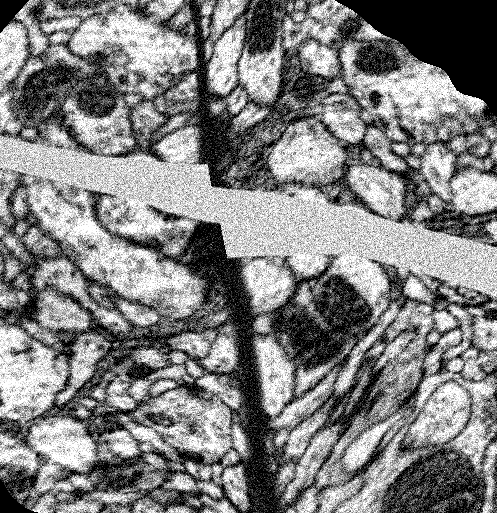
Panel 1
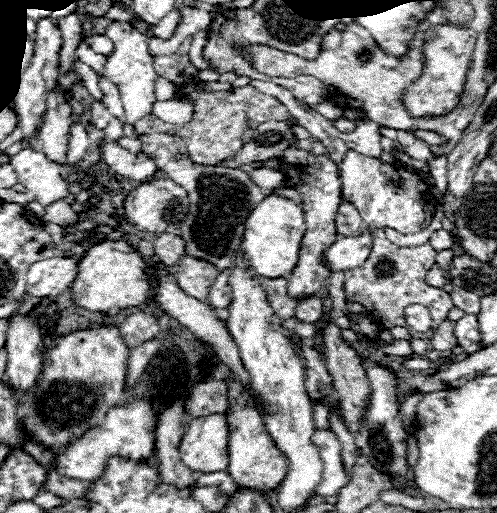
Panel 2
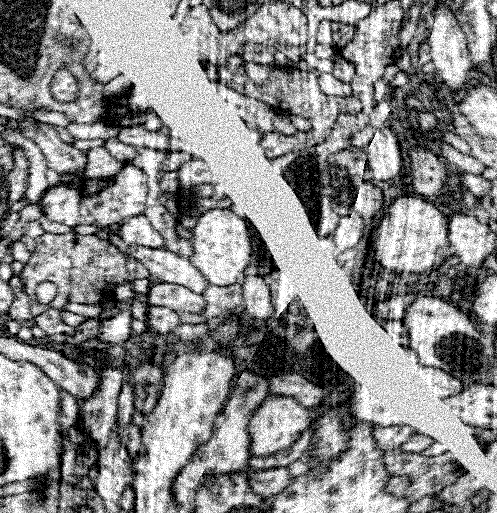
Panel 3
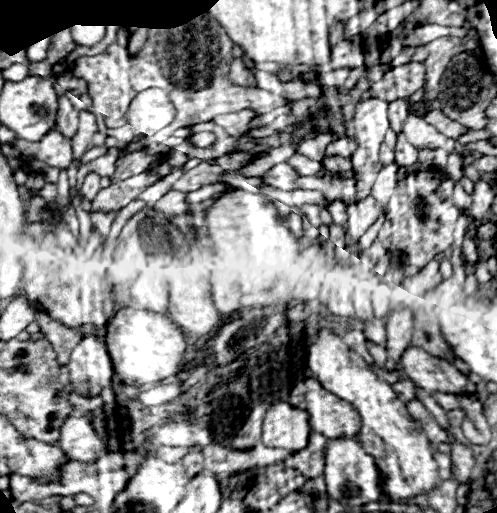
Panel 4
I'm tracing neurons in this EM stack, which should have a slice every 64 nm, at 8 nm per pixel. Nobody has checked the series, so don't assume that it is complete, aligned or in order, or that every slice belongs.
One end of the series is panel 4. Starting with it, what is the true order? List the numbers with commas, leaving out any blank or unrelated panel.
4, 1, 3, 2

